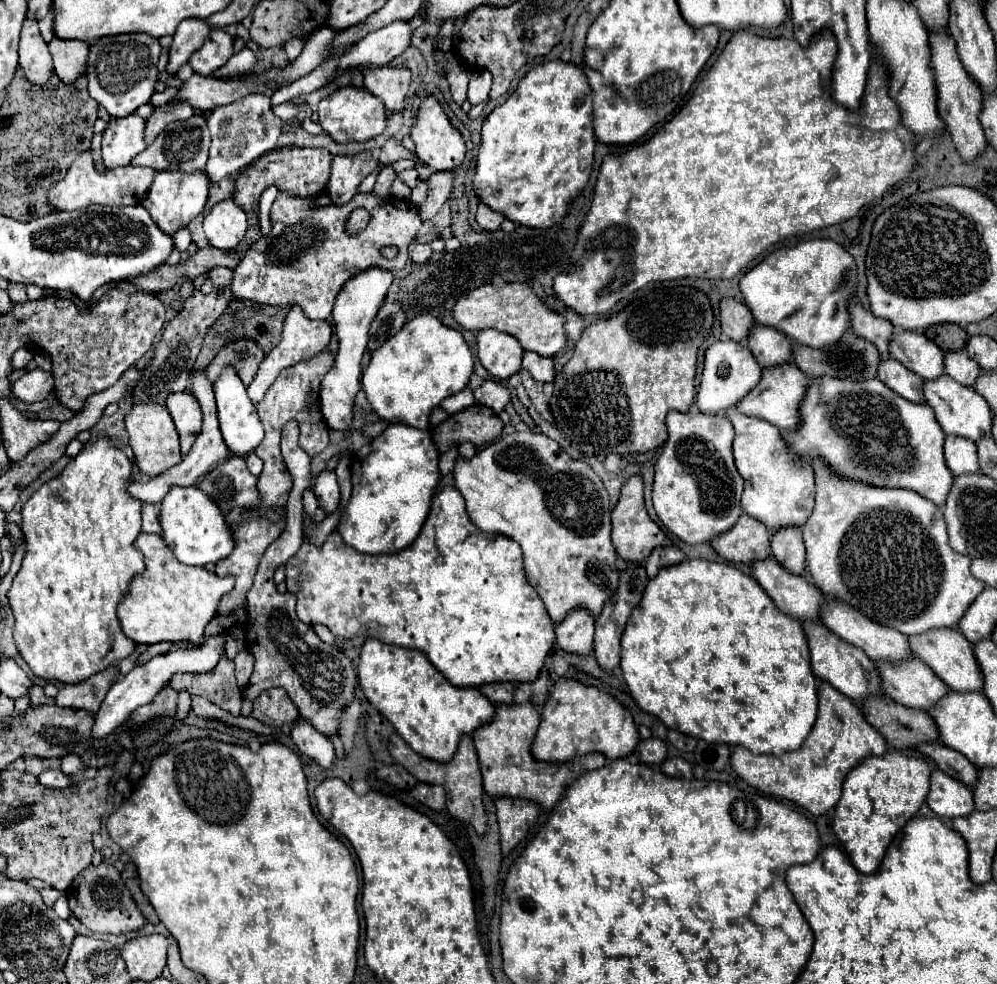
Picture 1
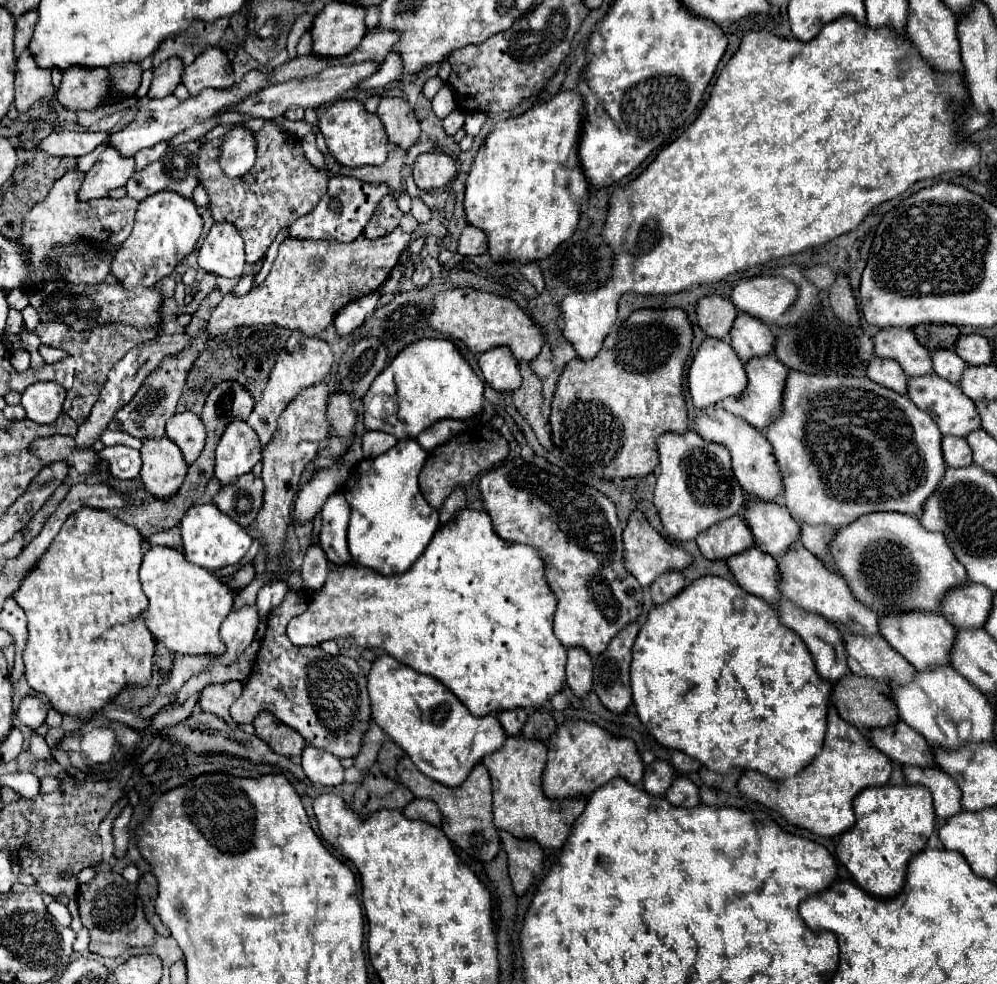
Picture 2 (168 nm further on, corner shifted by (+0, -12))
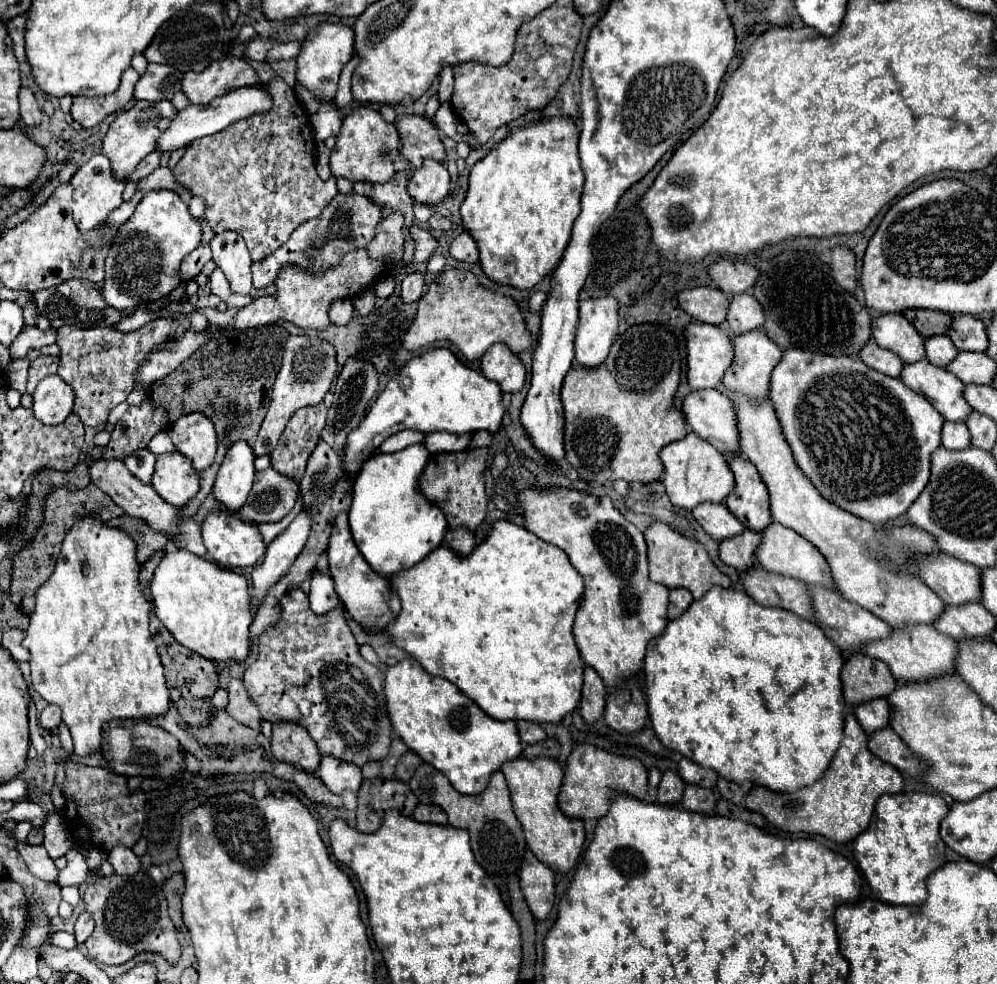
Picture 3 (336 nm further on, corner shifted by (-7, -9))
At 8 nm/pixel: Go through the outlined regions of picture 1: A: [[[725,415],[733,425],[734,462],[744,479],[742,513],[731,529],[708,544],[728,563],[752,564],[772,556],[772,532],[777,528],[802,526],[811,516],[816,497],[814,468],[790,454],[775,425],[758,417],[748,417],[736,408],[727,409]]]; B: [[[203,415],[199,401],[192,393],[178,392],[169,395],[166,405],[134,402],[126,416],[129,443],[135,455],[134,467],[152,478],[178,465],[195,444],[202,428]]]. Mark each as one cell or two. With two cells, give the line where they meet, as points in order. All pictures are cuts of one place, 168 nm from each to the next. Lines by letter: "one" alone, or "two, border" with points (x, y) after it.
A: two, border (742, 512), (758, 519), (771, 532)
B: two, border (164, 406), (172, 418), (182, 456)

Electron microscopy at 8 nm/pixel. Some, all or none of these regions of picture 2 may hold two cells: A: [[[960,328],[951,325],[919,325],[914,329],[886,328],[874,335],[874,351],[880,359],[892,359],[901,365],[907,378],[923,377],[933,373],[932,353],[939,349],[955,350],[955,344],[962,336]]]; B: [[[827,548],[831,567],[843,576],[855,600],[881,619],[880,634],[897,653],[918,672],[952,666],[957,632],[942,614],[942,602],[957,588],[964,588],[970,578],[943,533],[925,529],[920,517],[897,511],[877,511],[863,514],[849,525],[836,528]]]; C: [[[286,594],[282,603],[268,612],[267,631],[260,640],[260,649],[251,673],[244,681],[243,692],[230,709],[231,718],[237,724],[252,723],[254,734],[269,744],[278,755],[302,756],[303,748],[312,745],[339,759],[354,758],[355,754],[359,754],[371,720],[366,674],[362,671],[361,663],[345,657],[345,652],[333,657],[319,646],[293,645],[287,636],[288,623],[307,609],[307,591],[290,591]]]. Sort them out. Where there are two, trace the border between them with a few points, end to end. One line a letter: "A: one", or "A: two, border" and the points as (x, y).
A: two, border (912, 329), (915, 338), (931, 354)
B: two, border (941, 614), (908, 611), (905, 614), (881, 619)
C: two, border (252, 723), (254, 717), (261, 710), (266, 709), (292, 727), (308, 744)

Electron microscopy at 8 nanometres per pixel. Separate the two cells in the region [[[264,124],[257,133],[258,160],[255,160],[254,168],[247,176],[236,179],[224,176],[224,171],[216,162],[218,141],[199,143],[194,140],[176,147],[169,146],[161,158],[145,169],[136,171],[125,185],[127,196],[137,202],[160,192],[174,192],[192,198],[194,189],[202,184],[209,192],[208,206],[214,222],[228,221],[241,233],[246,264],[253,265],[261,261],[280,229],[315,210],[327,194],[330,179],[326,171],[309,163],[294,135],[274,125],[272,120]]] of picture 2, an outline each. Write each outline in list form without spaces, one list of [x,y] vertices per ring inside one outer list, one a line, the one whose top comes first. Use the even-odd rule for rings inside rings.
[[[272,120],[264,124],[257,133],[258,160],[255,160],[254,168],[247,176],[236,179],[224,176],[224,171],[216,162],[216,140],[202,143],[198,161],[199,183],[209,192],[208,206],[214,222],[228,221],[235,225],[244,240],[246,264],[251,265],[265,257],[280,229],[315,210],[327,194],[330,179],[326,171],[309,163],[294,135],[274,125]]]
[[[194,140],[176,147],[169,146],[161,158],[147,165],[145,169],[136,171],[128,179],[125,185],[127,196],[135,199],[137,202],[141,202],[146,197],[160,192],[174,192],[179,193],[182,197],[192,198],[194,189],[200,184],[198,161],[201,145],[202,143],[199,143],[198,140]]]

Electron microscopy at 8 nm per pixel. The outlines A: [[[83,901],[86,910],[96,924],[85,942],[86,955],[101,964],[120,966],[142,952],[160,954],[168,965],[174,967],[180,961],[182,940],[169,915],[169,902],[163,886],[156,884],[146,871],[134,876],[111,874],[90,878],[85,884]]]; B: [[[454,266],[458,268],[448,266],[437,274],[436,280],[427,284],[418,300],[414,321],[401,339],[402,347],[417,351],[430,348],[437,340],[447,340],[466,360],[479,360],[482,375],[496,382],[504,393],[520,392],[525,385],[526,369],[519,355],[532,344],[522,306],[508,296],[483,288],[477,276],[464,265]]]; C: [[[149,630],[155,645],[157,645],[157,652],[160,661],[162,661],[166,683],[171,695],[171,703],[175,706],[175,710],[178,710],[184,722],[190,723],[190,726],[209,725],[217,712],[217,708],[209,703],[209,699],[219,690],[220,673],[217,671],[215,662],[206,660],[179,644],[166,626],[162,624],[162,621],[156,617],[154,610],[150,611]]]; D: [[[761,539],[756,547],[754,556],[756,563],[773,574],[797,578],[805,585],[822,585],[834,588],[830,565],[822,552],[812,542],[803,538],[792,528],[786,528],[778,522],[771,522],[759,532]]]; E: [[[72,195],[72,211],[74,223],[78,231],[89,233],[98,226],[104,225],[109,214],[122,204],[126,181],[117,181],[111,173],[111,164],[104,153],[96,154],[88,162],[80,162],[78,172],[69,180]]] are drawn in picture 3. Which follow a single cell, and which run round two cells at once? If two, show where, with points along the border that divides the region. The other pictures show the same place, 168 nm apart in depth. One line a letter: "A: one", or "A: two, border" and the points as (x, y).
A: one
B: two, border (518, 355), (505, 343), (496, 342), (478, 359)
C: one
D: one
E: one

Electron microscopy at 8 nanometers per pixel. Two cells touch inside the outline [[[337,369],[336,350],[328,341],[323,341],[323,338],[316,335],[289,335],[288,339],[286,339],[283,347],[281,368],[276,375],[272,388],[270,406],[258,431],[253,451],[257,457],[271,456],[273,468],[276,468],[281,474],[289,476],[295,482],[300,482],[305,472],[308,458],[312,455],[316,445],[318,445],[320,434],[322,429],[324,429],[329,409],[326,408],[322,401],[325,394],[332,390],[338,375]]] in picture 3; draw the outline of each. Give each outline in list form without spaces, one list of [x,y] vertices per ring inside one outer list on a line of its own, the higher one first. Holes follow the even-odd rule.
[[[289,335],[284,343],[281,368],[272,388],[270,406],[253,445],[257,457],[271,454],[288,421],[298,409],[322,403],[325,394],[332,390],[337,369],[336,350],[328,341],[316,335]]]
[[[320,403],[298,409],[293,414],[278,439],[278,445],[269,455],[273,468],[300,482],[308,458],[318,445],[328,410],[324,403]]]

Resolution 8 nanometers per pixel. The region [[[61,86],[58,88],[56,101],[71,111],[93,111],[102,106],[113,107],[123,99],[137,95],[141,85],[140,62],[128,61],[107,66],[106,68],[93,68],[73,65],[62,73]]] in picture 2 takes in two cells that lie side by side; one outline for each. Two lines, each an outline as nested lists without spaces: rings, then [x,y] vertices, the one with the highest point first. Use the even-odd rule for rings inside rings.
[[[128,61],[106,67],[108,72],[108,90],[103,106],[113,107],[123,99],[137,95],[141,85],[140,62]]]
[[[73,65],[62,73],[56,101],[71,111],[93,111],[103,106],[108,90],[106,68]]]

